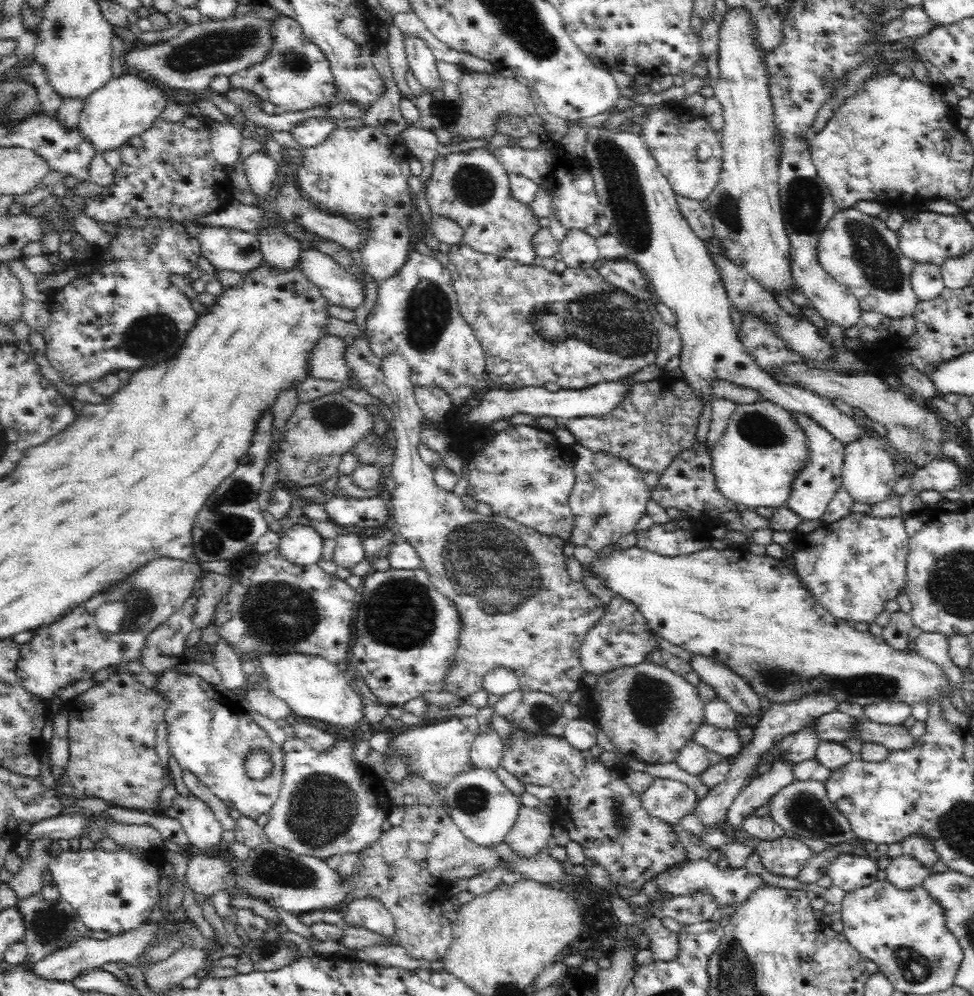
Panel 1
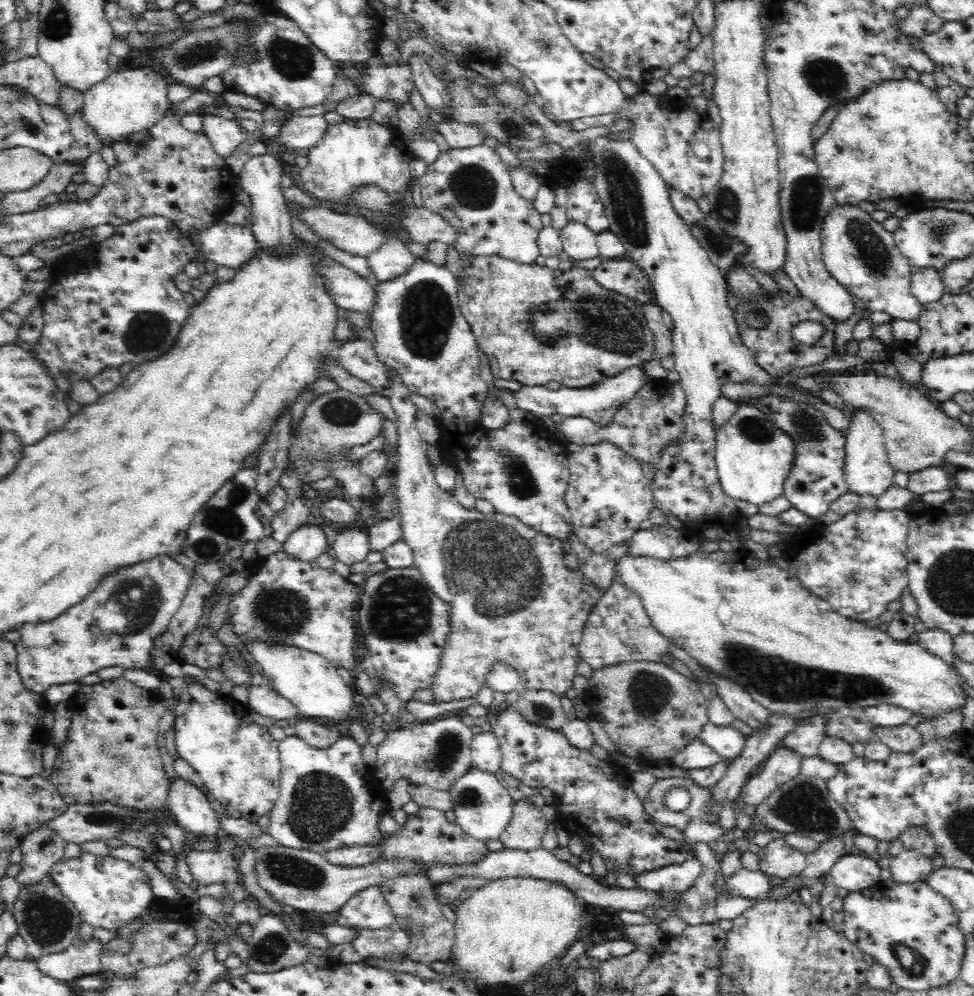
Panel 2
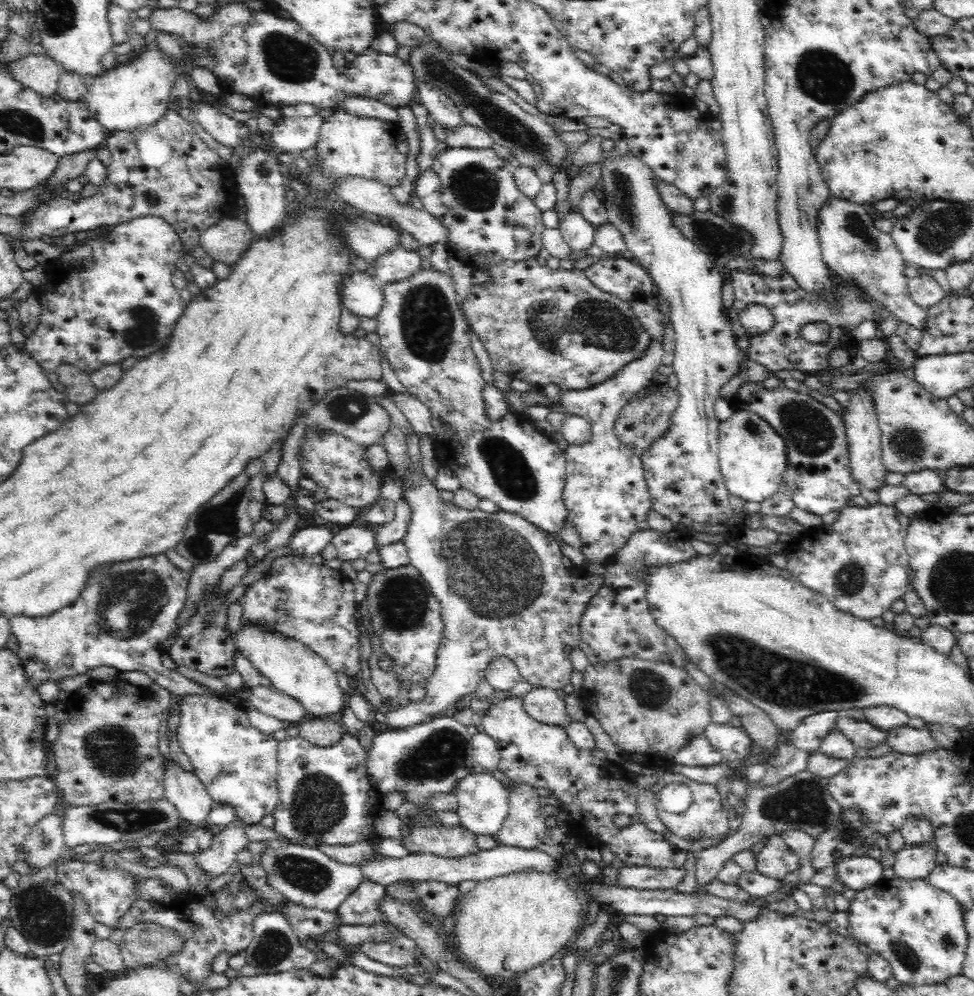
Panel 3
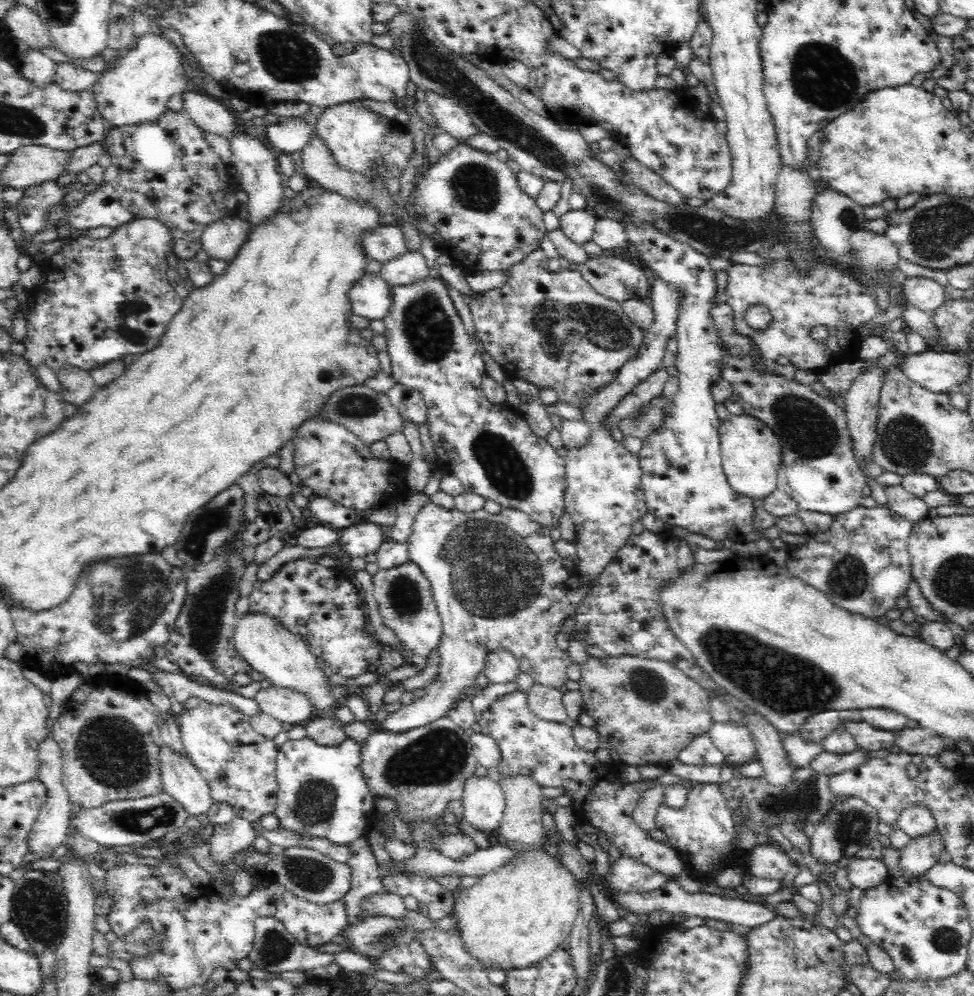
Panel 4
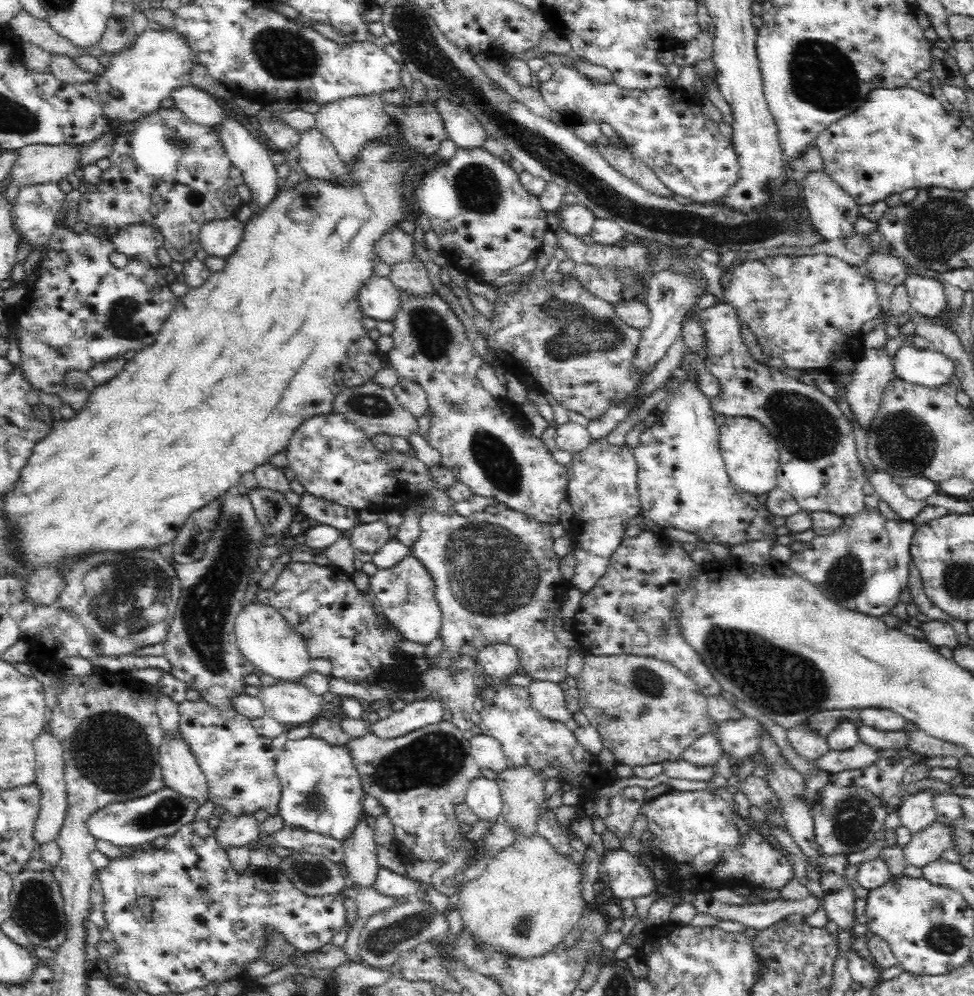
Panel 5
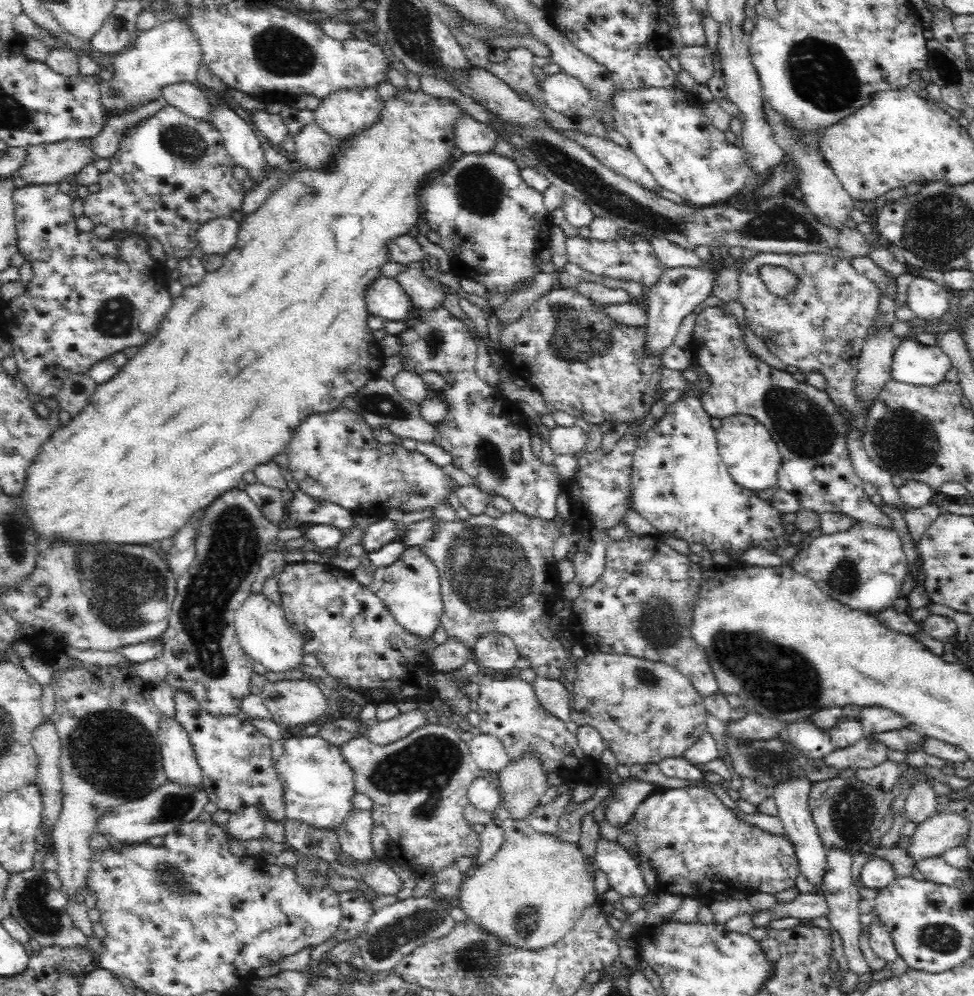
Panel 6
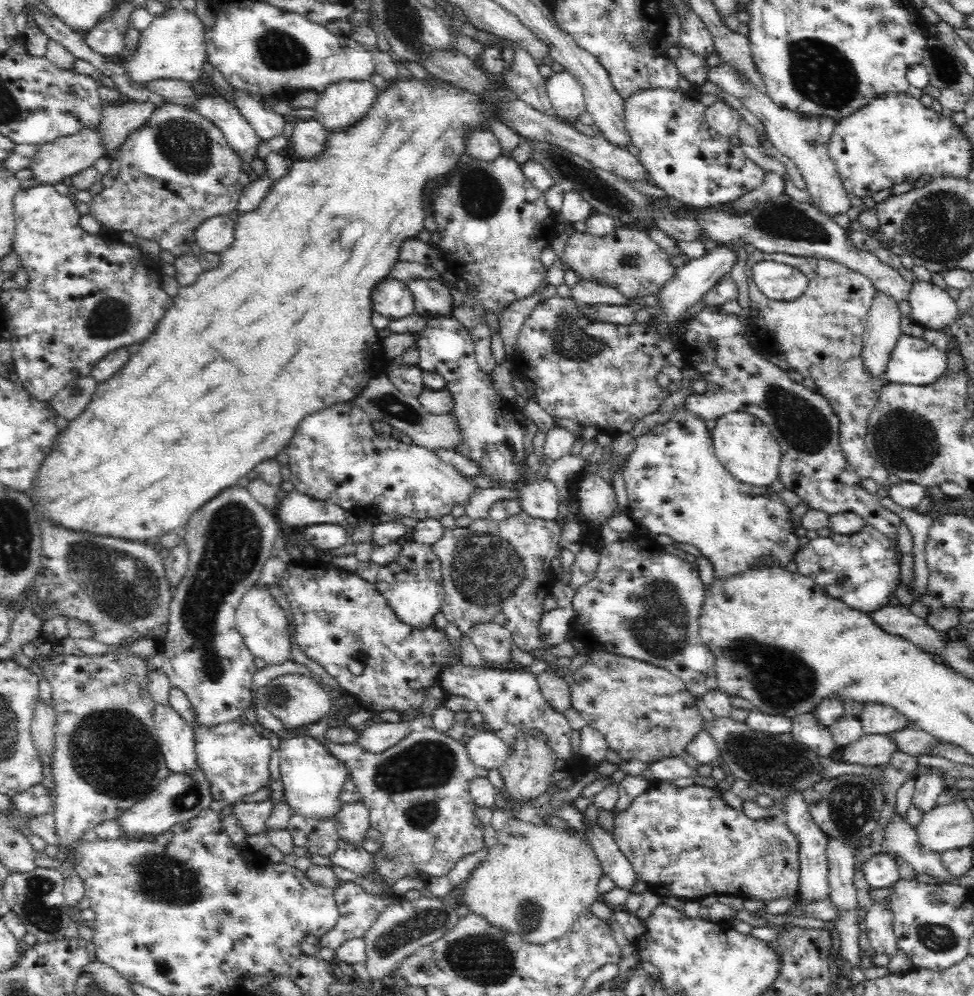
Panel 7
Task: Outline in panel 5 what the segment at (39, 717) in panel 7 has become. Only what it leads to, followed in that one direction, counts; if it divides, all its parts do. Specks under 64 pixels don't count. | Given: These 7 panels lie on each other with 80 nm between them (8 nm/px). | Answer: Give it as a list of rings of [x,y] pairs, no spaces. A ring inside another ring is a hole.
[[[49,731],[40,734],[34,741],[36,780],[35,784],[41,790],[41,805],[39,813],[34,823],[32,838],[35,848],[55,842],[60,836],[64,820],[66,820],[66,810],[68,810],[68,793],[65,783],[65,762],[63,759],[63,748]]]

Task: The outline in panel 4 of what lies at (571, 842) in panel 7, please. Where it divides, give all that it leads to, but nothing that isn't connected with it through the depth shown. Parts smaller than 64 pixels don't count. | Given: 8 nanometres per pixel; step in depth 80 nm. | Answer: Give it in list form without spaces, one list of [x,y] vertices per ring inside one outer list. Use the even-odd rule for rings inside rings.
[[[543,843],[548,853],[542,851],[542,847],[518,852],[512,864],[505,864],[497,872],[478,879],[472,887],[460,889],[457,893],[452,919],[460,928],[460,943],[472,959],[490,966],[486,968],[488,971],[508,972],[534,966],[536,962],[548,959],[570,937],[580,911],[578,880],[562,866],[548,843]]]

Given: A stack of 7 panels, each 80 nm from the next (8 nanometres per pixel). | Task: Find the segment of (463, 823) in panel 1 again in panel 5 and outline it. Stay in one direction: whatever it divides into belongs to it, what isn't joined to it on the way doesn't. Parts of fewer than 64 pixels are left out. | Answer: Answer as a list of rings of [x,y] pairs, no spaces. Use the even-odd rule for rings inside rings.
[[[481,775],[470,779],[464,803],[480,822],[495,822],[502,817],[502,793],[495,780]]]

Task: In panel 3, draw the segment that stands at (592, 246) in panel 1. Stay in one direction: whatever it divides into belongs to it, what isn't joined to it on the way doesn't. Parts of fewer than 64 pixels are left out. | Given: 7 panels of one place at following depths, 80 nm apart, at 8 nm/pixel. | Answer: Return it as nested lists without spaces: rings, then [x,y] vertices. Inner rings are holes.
[[[573,212],[566,214],[561,219],[558,229],[571,253],[588,252],[592,248],[592,244],[595,243],[596,228],[579,214]]]

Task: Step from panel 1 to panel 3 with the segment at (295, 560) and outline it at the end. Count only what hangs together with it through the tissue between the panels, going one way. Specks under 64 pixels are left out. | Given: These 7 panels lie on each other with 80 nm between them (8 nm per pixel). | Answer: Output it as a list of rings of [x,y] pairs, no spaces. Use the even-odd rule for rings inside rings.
[[[315,525],[309,528],[298,529],[289,539],[287,547],[294,550],[298,556],[312,557],[321,554],[326,544],[333,540],[333,534],[326,528]]]

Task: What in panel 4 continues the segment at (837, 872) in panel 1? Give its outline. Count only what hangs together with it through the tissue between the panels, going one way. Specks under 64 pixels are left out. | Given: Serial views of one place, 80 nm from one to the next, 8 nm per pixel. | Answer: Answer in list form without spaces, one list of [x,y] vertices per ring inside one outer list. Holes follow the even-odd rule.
[[[859,858],[846,864],[846,878],[853,888],[860,890],[874,888],[886,882],[888,877],[888,870],[880,858]]]

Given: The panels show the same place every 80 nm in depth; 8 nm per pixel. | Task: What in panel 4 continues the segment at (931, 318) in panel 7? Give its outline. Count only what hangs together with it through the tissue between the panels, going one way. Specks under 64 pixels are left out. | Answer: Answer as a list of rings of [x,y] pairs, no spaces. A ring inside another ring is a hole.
[[[907,277],[903,283],[908,301],[926,313],[932,313],[945,301],[944,287],[938,281],[925,277]]]

